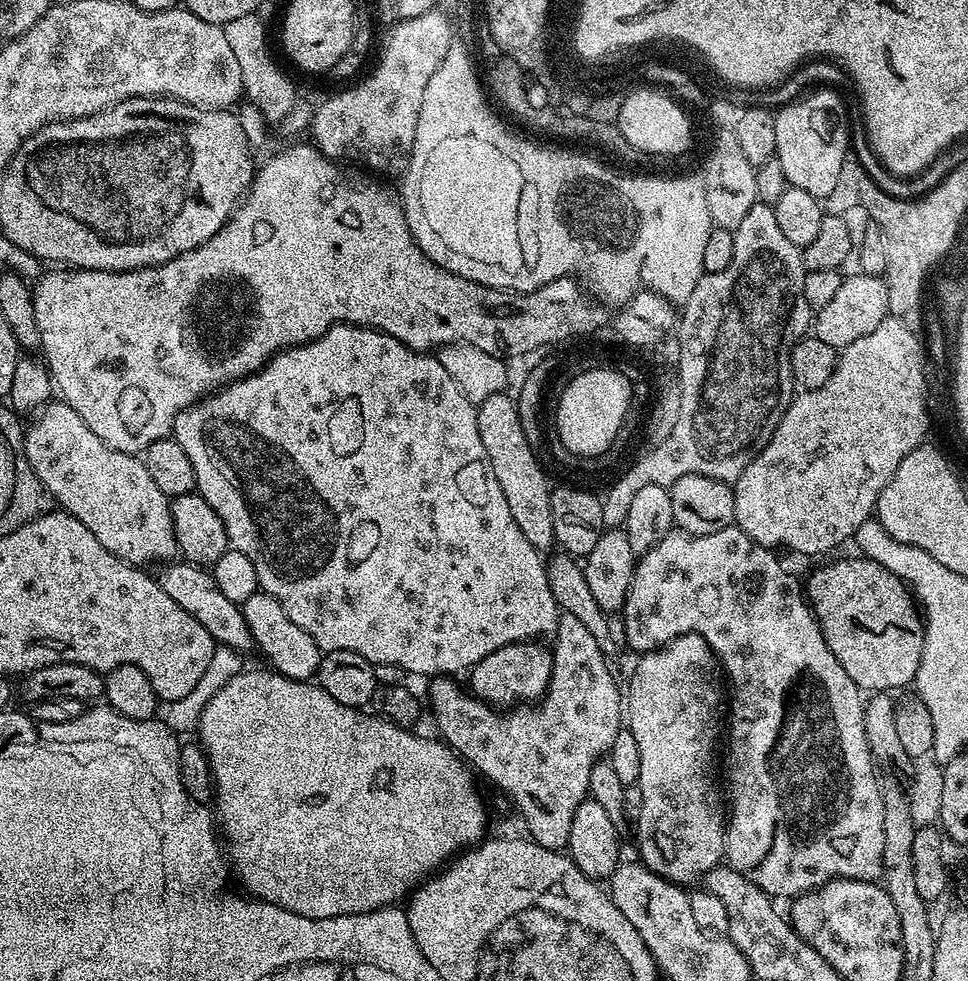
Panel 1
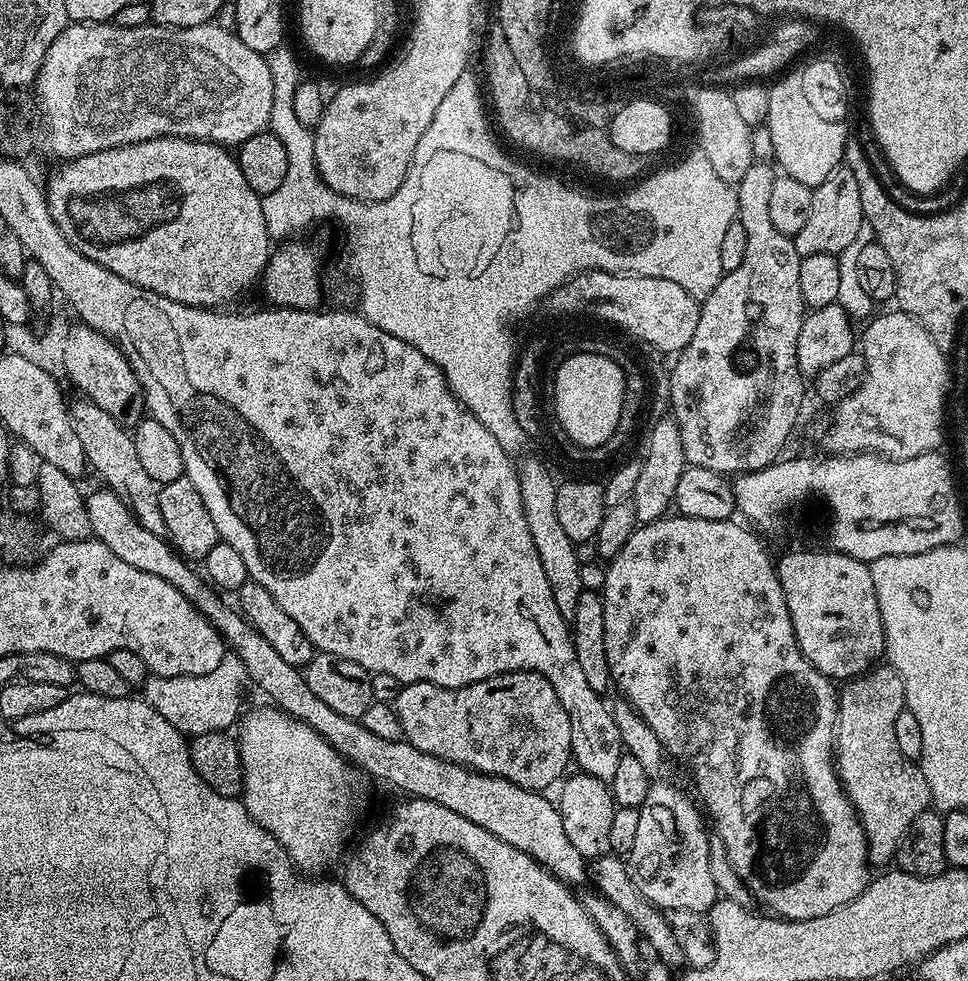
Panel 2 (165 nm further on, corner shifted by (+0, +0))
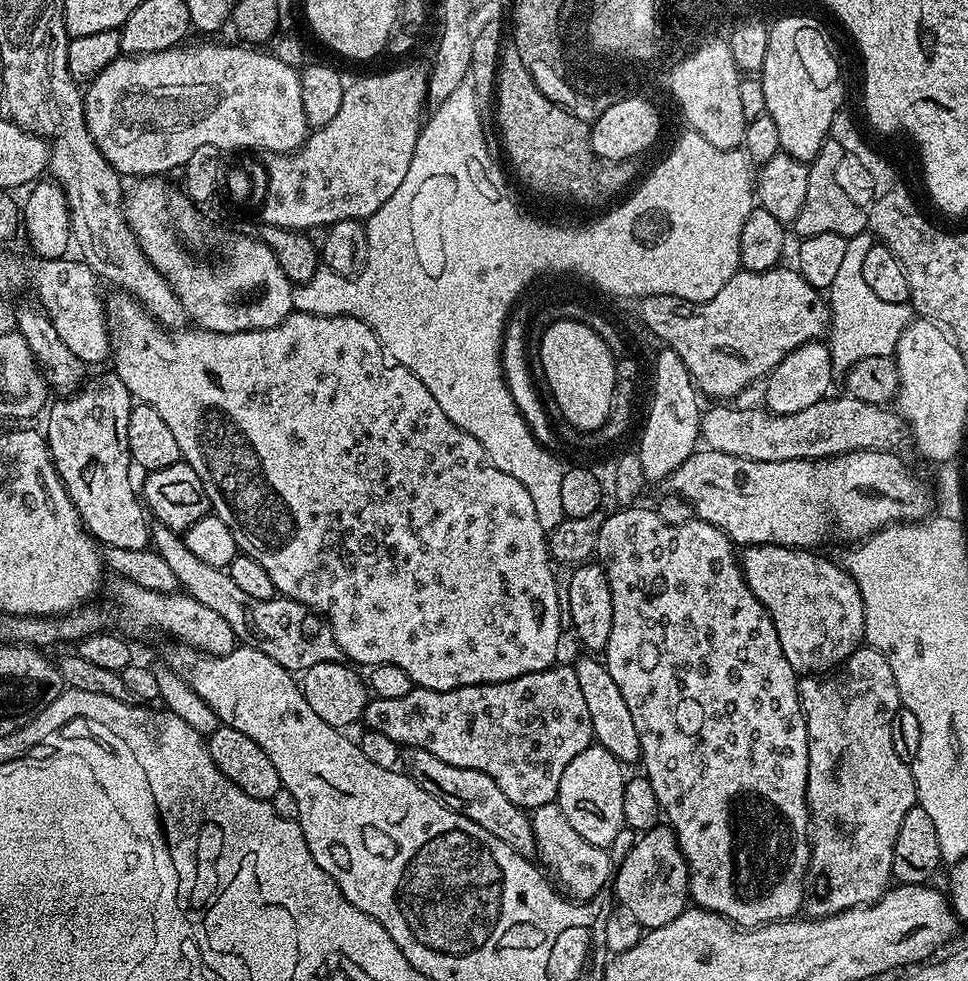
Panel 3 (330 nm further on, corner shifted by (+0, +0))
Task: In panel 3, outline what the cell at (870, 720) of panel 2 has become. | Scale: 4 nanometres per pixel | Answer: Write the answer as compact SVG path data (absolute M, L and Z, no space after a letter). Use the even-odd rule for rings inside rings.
M861 646L854 650L844 659L844 663L835 669L831 674L804 674L799 677L800 685L800 705L806 718L806 730L808 731L808 781L806 782L806 798L808 799L808 819L810 821L810 841L812 840L812 857L808 860L808 872L806 871L806 912L809 917L819 918L822 916L833 916L839 912L844 912L848 908L859 908L865 904L873 904L879 900L890 887L892 880L892 859L894 858L894 838L898 838L898 826L902 826L902 818L906 818L906 810L917 807L916 802L916 779L912 776L911 763L902 758L898 758L897 752L894 751L894 741L890 739L890 726L894 726L894 714L902 707L900 695L898 694L898 682L894 682L894 670L890 670L890 662L878 650L867 646Z

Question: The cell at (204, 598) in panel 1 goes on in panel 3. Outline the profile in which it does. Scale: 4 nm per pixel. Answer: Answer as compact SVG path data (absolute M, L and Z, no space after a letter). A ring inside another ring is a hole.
M107 371L93 380L92 377L85 379L75 392L51 401L46 412L48 453L52 455L52 465L56 467L88 535L109 548L122 546L122 550L142 550L150 544L150 520L137 489L136 492L132 489L132 476L128 473L128 419L134 401L115 371Z

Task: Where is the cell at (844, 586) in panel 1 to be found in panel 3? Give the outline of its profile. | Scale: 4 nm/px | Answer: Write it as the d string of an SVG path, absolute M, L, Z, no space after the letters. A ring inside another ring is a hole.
M752 544L745 547L744 554L742 552L742 567L745 582L748 583L750 590L757 596L758 602L765 607L770 614L770 618L774 622L774 630L778 630L778 642L782 642L782 654L786 658L786 662L790 662L790 666L797 674L828 674L840 667L844 663L844 659L850 654L854 654L856 648L861 647L865 643L864 638L864 603L862 602L862 594L858 590L858 586L854 582L854 578L848 573L847 568L836 564L832 560L827 560L824 556L816 556L815 551L807 548L787 548L786 546L778 546L777 544Z

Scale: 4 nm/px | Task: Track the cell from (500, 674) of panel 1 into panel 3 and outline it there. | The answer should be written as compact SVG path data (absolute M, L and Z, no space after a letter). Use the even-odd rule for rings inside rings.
M553 666L546 669L545 672L527 672L518 678L498 682L497 684L475 684L474 686L462 686L445 692L414 686L408 693L402 695L402 698L386 698L383 700L373 697L369 699L368 704L364 707L361 721L363 724L365 723L364 726L367 729L386 735L399 746L421 748L429 751L430 754L434 754L435 757L440 758L442 761L450 763L452 766L466 767L467 770L478 770L483 774L488 774L498 784L503 794L506 794L510 802L516 804L520 809L531 810L538 806L546 806L556 800L558 786L562 782L562 770L566 770L566 766L570 766L570 762L574 762L574 758L578 758L578 754L582 754L582 750L593 747L594 744L590 713L586 710L585 696L581 693L581 687L578 686L575 670L572 666L560 667Z

